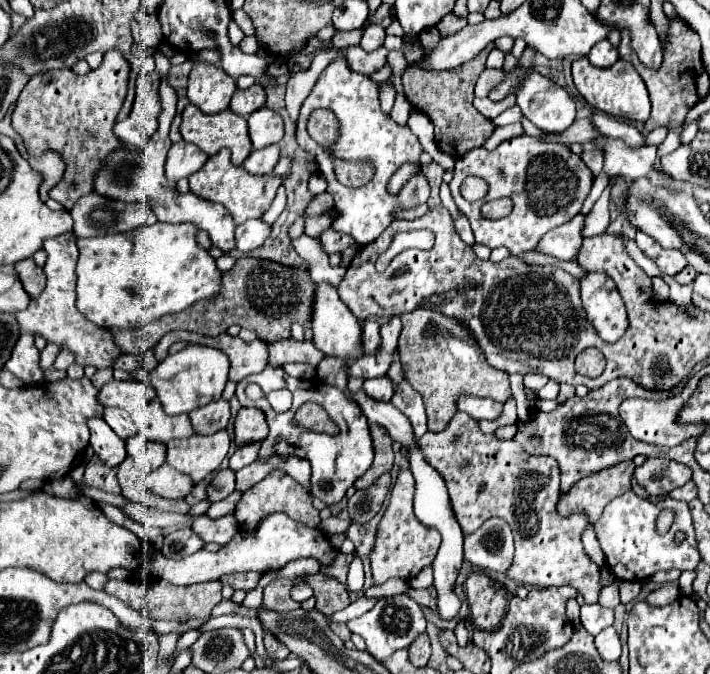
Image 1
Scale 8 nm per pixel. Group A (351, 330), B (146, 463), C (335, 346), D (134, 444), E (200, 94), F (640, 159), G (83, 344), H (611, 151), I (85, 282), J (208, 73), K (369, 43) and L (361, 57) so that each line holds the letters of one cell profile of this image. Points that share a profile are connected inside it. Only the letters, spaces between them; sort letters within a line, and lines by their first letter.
A C
B D
E J
F H
G
I
K
L

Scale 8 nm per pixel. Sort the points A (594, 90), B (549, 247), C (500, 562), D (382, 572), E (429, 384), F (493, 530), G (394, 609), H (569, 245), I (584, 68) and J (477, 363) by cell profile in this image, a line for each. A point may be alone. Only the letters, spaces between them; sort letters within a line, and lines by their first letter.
A I
B H
C F
D
E J
G

